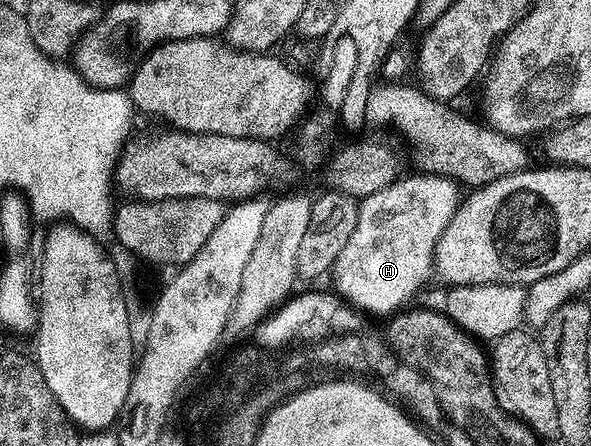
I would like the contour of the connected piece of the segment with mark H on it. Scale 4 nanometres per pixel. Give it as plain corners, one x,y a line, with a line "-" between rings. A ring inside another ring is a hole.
401,176
390,187
382,187
382,191
360,201
354,235
336,260
335,292
365,314
392,315
403,310
432,273
434,277
436,244
456,214
462,189
450,177
419,176

